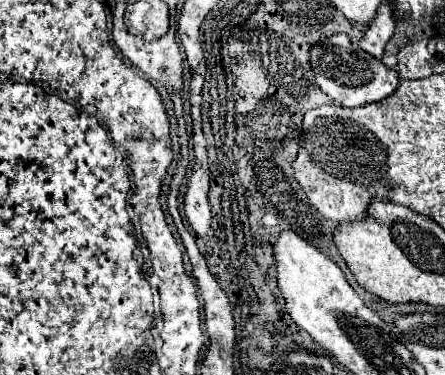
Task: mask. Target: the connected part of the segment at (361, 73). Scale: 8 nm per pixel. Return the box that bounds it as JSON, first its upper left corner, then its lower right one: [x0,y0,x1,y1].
[311,34,399,108]

